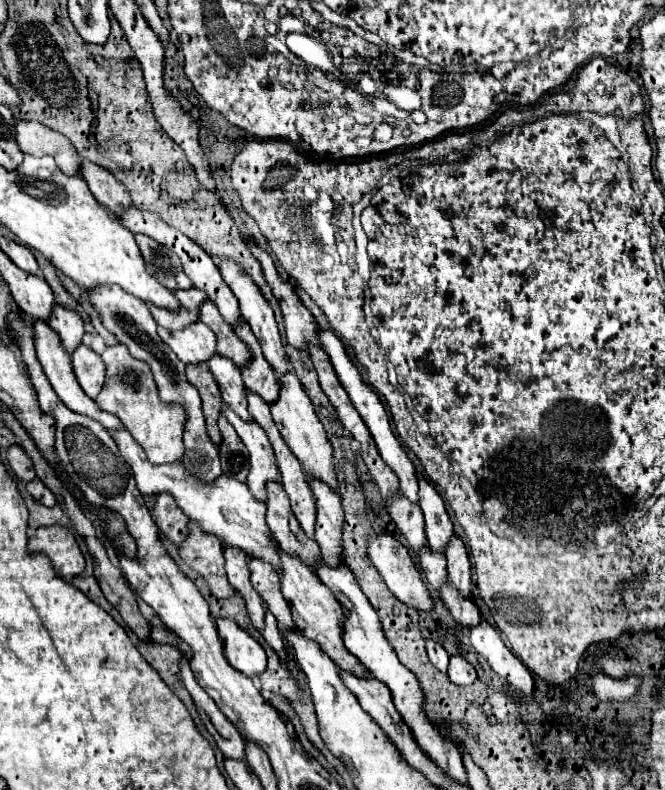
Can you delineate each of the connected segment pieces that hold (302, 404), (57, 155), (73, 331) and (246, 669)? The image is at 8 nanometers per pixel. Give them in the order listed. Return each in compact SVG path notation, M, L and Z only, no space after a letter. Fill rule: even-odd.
M289 372L281 378L279 388L281 388L281 394L279 394L279 400L275 404L271 404L271 414L273 414L273 420L279 428L285 444L289 446L293 456L299 460L299 464L307 476L313 476L313 478L325 482L335 494L341 494L341 492L337 492L339 484L337 484L337 474L335 474L335 464L333 464L331 442L329 442L327 432L325 432L323 424L319 422L319 418L313 410L313 404L307 398L301 382L297 380L297 376L293 372Z
M19 120L17 122L17 142L23 152L29 152L31 156L53 156L57 166L67 174L67 176L77 176L81 158L73 144L57 134L55 130L49 130L41 122L27 122Z
M55 304L47 322L55 332L59 332L63 348L69 354L73 354L73 350L81 344L81 336L83 336L81 316L75 310L69 310L69 308L63 308L61 304Z
M215 618L217 632L223 638L225 658L233 668L243 672L245 676L261 674L267 668L267 656L263 646L247 634L235 620Z

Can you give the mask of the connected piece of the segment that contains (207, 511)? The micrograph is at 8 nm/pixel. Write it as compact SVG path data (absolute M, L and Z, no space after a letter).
M129 430L109 432L109 434L113 434L113 440L123 456L123 460L131 466L139 492L143 492L143 494L169 492L171 496L175 496L175 500L183 508L183 512L191 520L197 520L203 526L203 530L221 538L223 544L243 548L251 556L257 556L259 560L273 564L273 568L277 572L281 572L281 558L277 556L277 540L273 538L273 534L265 522L265 504L257 502L251 496L247 484L243 484L231 476L225 476L225 474L221 474L213 484L201 484L201 480L197 480L197 476L193 476L191 472L185 472L181 468L181 462L175 462L173 466L149 464L149 460L145 458L145 450L137 444L137 440L133 440L133 436L129 436Z

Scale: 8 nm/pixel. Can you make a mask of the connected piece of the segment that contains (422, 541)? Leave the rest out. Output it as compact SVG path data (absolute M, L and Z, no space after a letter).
M399 490L397 500L393 500L393 504L389 504L387 510L389 510L391 518L395 520L397 528L401 530L401 534L411 544L411 548L415 552L419 552L427 544L421 508L417 504L409 504L409 500L405 500L405 496L401 496L401 490Z

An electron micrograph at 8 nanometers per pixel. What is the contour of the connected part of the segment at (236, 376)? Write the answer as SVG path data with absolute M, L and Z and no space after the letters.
M215 354L207 364L221 388L223 402L233 408L233 412L237 412L237 416L241 416L243 420L253 420L247 412L247 388L241 380L241 370L231 360L219 354Z

